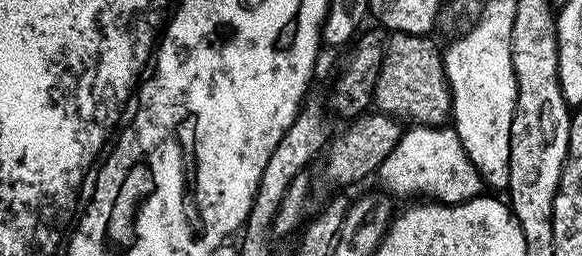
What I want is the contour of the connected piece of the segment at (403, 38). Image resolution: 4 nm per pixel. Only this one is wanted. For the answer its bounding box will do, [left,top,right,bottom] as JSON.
[372,32,452,126]

